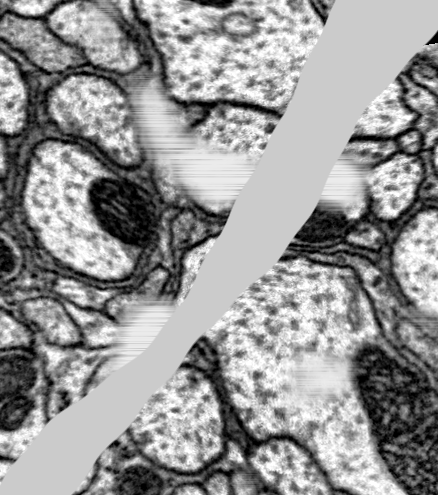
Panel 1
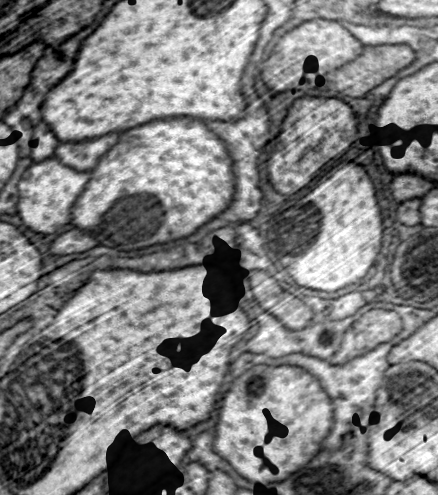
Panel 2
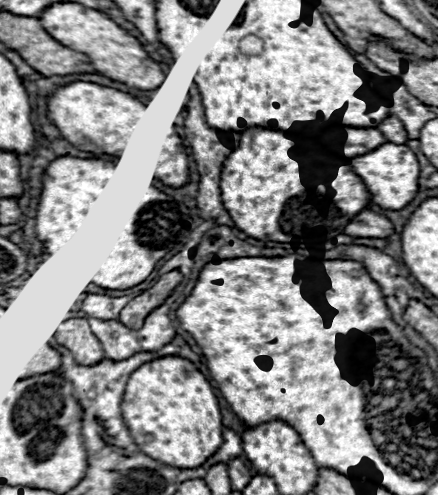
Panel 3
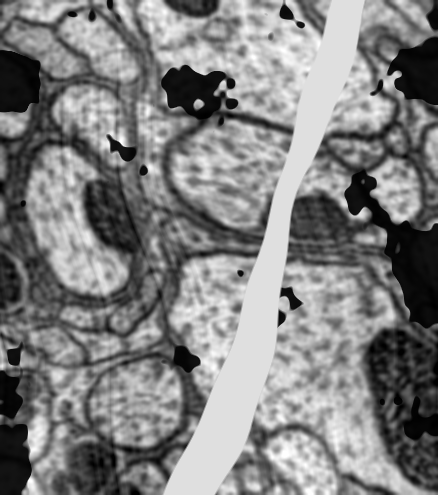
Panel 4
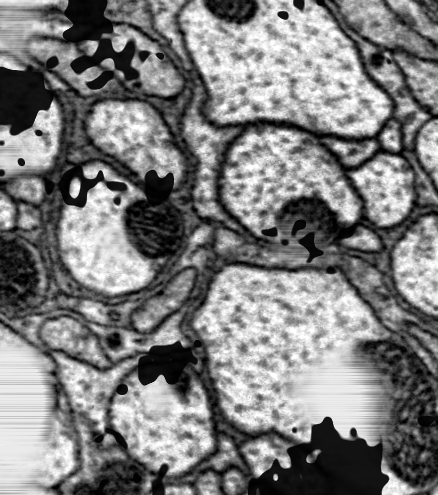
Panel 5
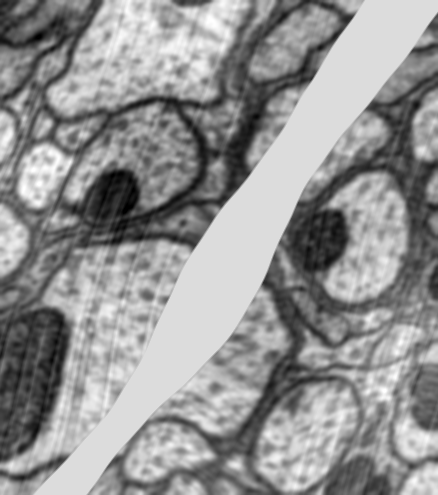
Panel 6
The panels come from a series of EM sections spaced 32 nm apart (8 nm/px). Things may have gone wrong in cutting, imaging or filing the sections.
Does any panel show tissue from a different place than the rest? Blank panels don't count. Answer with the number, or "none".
none

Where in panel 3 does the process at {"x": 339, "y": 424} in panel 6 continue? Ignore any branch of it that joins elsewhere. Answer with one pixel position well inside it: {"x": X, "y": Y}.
{"x": 176, "y": 413}

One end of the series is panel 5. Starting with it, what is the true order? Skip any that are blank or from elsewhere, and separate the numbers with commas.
5, 2, 6, 4, 1, 3

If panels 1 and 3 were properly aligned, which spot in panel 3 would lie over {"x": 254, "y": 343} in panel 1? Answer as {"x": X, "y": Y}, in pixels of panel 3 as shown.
{"x": 243, "y": 343}

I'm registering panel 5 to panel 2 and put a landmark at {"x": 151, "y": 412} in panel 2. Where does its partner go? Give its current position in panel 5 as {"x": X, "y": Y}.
{"x": 279, "y": 417}

